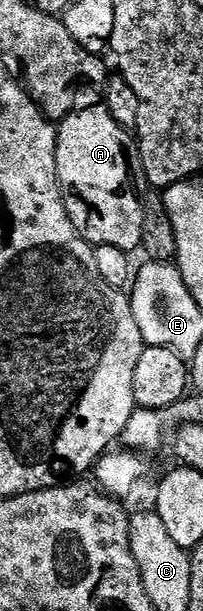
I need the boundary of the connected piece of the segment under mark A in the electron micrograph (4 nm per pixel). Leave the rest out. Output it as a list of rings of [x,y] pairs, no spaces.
[[[98,104],[70,114],[57,126],[57,176],[59,185],[64,191],[79,197],[79,202],[87,206],[84,214],[76,213],[73,221],[79,227],[83,239],[92,247],[108,246],[121,248],[128,252],[138,251],[142,247],[141,228],[145,225],[145,179],[143,177],[143,161],[139,155],[139,143],[136,135],[128,127],[117,124],[113,116],[109,116],[106,105]]]

